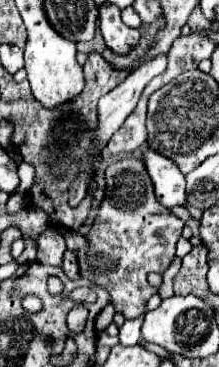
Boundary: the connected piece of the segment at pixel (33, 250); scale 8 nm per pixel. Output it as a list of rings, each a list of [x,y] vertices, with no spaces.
[[[24,239],[25,249],[21,256],[18,257],[19,264],[33,262],[36,260],[37,248],[30,239]]]

